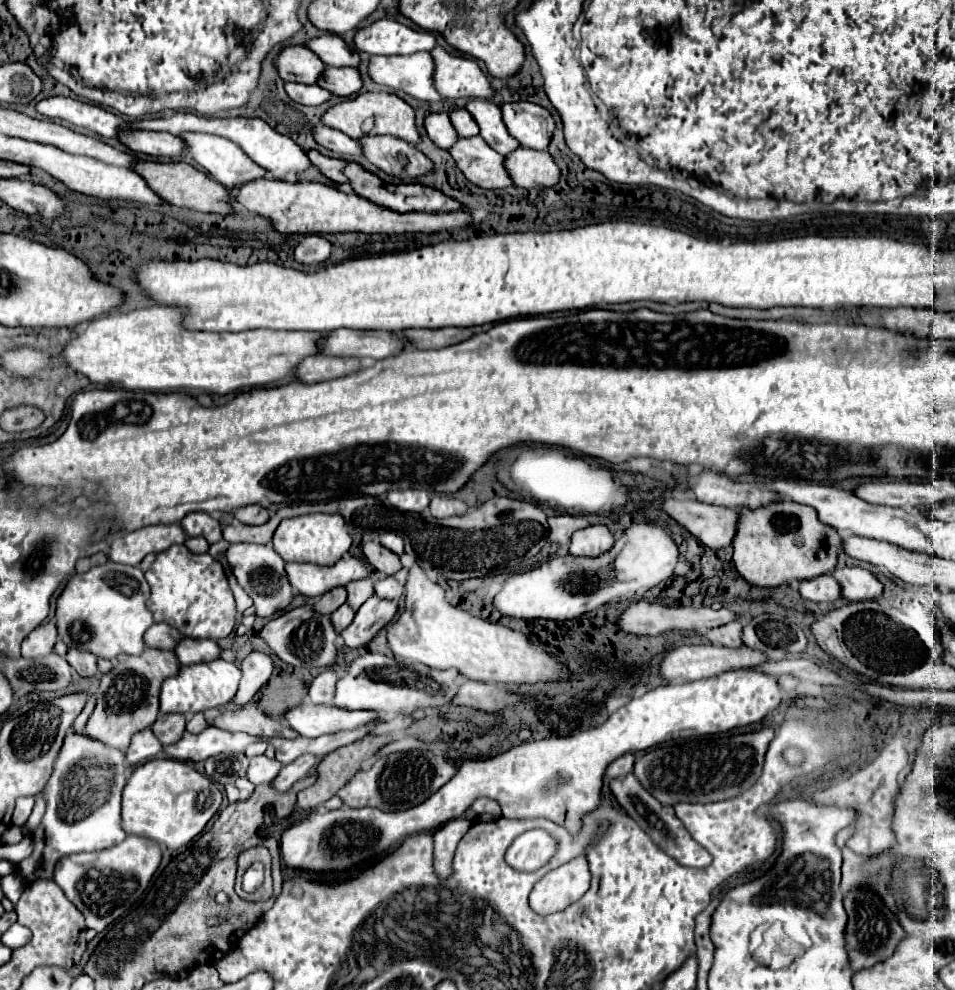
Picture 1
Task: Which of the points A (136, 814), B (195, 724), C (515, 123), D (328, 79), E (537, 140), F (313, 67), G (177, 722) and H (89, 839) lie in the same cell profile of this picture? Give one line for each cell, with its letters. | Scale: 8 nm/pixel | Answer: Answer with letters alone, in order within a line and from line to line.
A
B
C E
D
F
G
H

